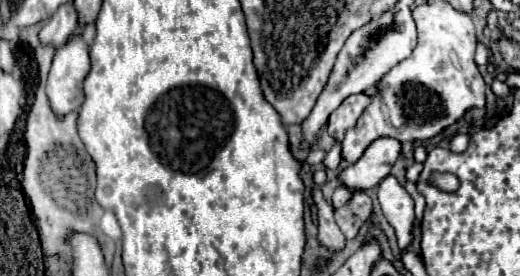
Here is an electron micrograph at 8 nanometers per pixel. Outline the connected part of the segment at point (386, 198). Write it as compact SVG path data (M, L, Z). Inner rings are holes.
M390 176L390 186L382 186L380 190L380 206L388 222L394 226L398 236L398 246L406 248L412 240L412 222L414 222L414 202L408 192L398 184L394 176Z

